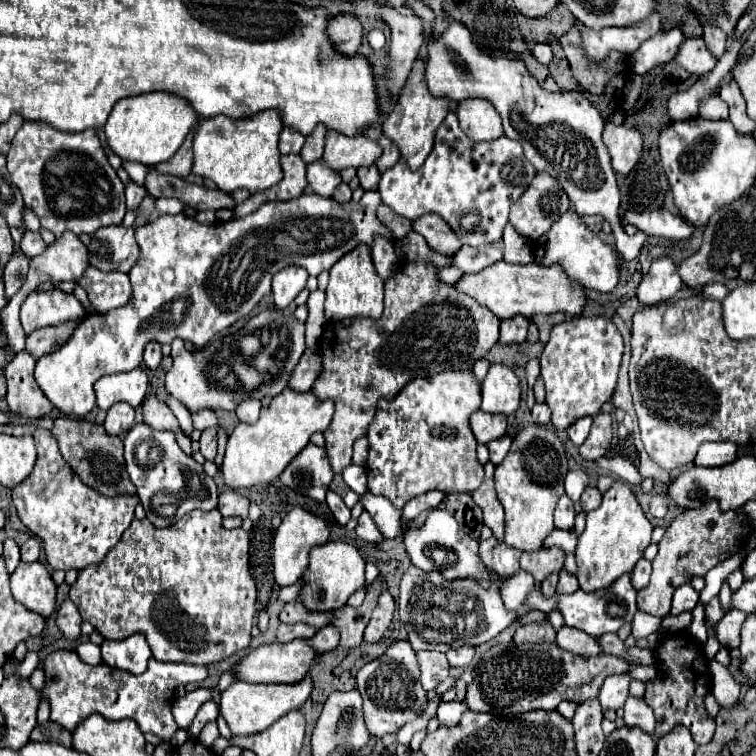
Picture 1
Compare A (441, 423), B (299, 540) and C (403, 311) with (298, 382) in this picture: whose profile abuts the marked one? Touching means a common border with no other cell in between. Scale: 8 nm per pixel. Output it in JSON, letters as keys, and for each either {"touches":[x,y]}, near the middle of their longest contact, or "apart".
{"A":"apart","B":"apart","C":{"touches":[320,368]}}

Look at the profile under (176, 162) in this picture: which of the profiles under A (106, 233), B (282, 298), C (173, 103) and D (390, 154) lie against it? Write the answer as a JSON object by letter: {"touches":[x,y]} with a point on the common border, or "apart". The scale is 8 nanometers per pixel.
{"A":"apart","B":"apart","C":{"touches":[176,151]},"D":"apart"}

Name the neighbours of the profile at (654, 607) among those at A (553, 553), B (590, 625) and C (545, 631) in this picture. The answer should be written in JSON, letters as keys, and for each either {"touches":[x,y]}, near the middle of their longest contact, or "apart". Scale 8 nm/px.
{"A":"apart","B":{"touches":[635,600]},"C":"apart"}

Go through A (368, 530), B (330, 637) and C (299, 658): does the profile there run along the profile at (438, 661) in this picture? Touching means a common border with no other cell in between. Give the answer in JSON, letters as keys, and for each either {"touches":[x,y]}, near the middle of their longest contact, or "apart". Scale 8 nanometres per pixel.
{"A":"apart","B":"apart","C":"apart"}

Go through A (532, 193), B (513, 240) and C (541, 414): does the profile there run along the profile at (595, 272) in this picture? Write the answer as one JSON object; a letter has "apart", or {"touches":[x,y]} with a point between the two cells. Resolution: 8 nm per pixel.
{"A":{"touches":[552,224]},"B":{"touches":[533,252]},"C":"apart"}

